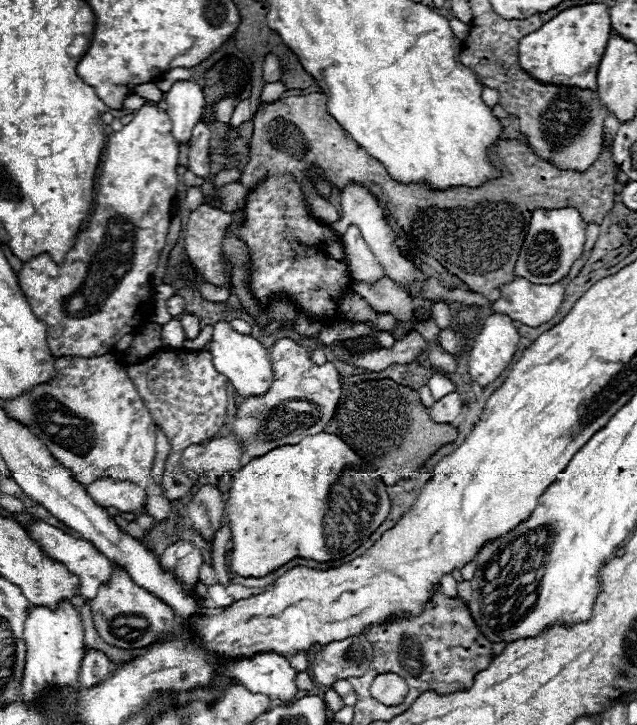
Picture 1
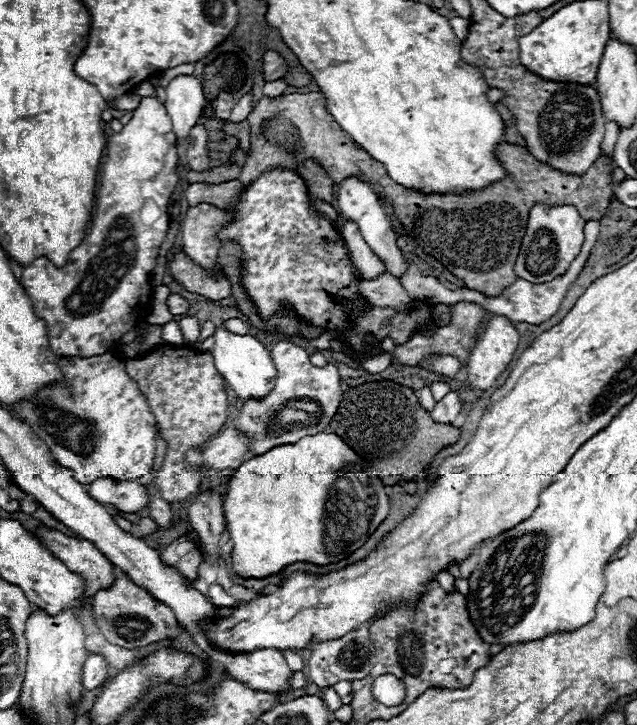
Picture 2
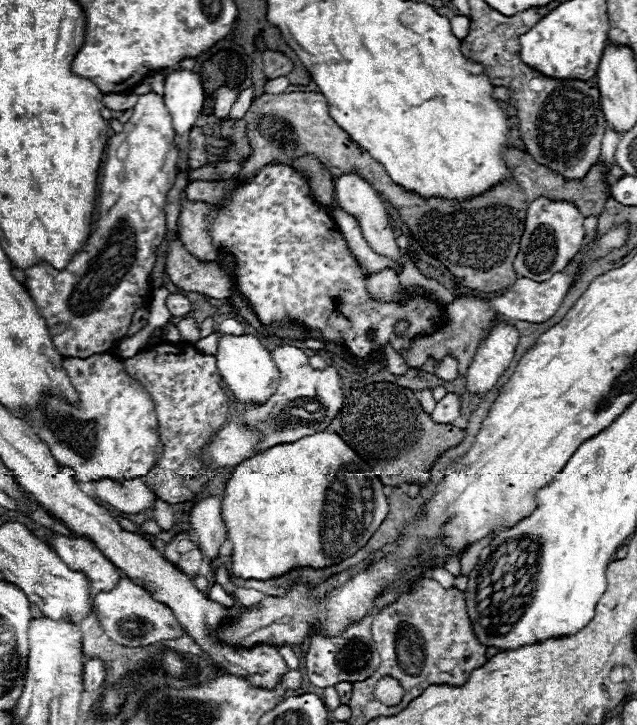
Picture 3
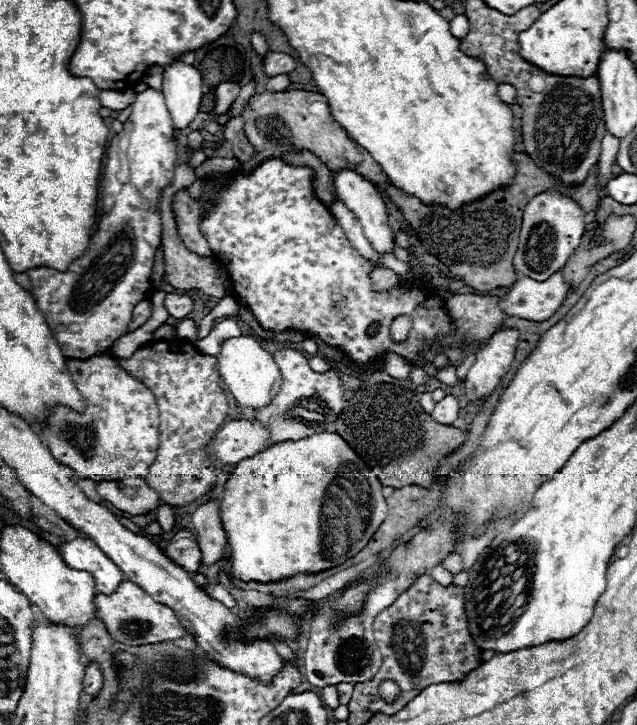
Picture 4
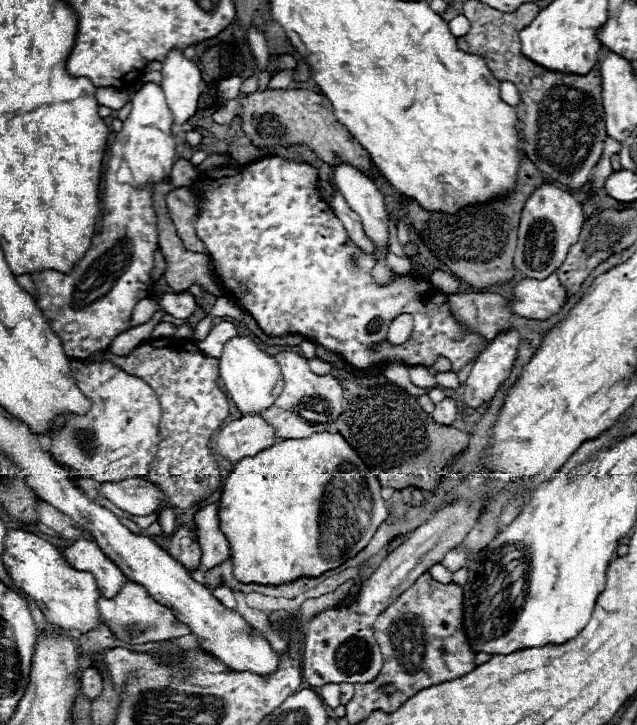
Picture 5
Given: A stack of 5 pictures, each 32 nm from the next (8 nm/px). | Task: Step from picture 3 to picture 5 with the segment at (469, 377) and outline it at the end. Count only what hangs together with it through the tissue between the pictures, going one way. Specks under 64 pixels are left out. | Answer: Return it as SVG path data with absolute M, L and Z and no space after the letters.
M500 332L476 358L468 380L464 382L466 406L478 408L486 404L500 384L508 378L518 352L518 332Z

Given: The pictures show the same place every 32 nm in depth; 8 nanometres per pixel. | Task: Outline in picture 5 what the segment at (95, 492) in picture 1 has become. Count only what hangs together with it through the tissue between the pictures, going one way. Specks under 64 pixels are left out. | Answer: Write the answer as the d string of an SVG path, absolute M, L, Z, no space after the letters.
M128 478L116 484L100 484L100 494L114 506L134 516L148 516L170 506L164 494L144 478Z

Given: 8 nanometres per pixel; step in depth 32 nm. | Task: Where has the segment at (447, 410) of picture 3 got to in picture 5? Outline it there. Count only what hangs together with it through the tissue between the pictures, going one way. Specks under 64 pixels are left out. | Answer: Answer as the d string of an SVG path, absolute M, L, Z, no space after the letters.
M444 398L442 402L436 404L434 412L430 414L438 424L452 424L456 420L456 414L458 414L458 406L456 406L456 400L454 398Z

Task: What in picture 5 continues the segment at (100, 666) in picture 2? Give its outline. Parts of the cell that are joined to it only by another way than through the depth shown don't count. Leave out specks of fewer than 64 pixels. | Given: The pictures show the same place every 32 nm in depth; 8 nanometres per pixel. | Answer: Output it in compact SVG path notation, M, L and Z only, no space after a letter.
M90 666L82 672L82 692L92 700L100 696L100 692L102 692L102 674L96 666Z

